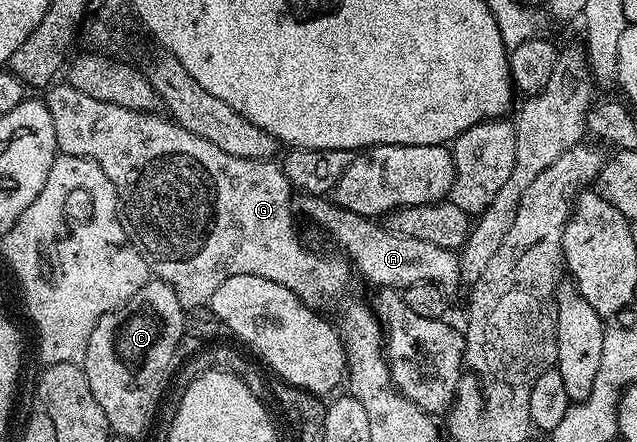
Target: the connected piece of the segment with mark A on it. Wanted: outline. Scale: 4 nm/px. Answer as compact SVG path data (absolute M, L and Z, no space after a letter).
M299 194L296 199L296 211L299 216L307 215L314 223L319 223L340 246L343 247L345 258L352 264L353 270L358 271L370 283L375 283L375 288L392 287L405 289L412 283L435 283L442 288L443 292L451 293L463 282L462 270L458 264L458 255L436 245L428 245L428 241L416 241L416 237L404 237L397 231L391 231L385 226L377 227L373 218L357 215L351 211L344 210L329 198L320 195Z

